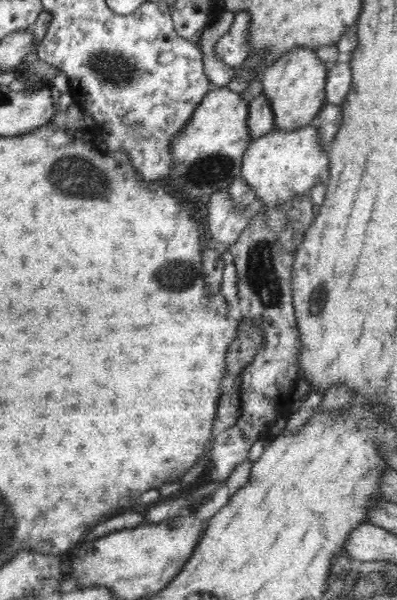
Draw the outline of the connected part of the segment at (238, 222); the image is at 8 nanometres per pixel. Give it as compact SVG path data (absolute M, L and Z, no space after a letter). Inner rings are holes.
M221 189L212 194L209 199L208 222L210 238L225 244L229 250L237 242L249 220L257 214L257 210L242 210L236 212L229 199L227 189Z

